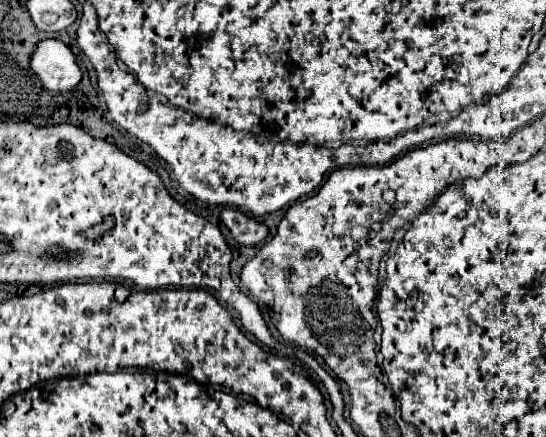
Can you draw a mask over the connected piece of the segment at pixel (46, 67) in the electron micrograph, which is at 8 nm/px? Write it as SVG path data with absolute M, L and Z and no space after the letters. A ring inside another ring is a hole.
M42 40L32 56L32 70L52 92L74 92L82 80L82 70L74 54L60 40Z

